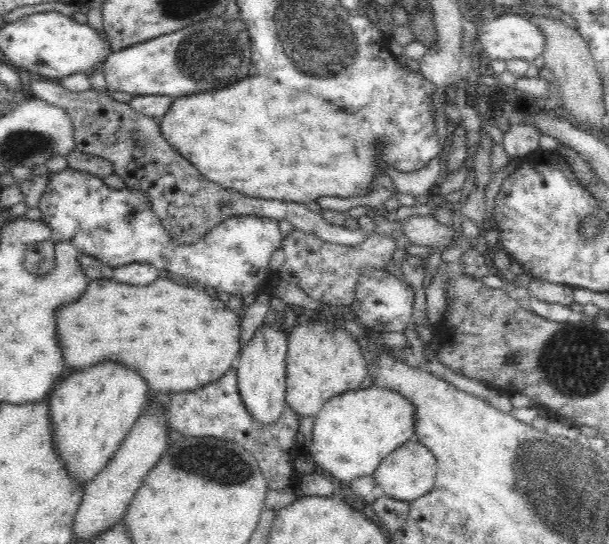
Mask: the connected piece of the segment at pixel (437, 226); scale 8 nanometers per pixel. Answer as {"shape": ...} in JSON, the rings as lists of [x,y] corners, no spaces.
{"shape":[[[411,215],[403,221],[395,222],[393,224],[399,224],[401,230],[406,238],[409,238],[411,245],[417,246],[429,246],[438,249],[440,253],[447,247],[451,239],[453,239],[453,231],[445,225],[438,223],[434,217],[430,215]]]}

